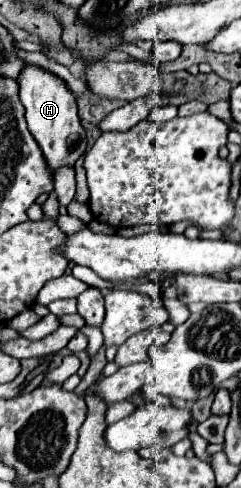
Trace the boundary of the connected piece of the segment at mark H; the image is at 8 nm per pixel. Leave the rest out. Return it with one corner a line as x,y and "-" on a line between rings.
26,64
18,76
18,84
20,84
20,100
26,108
28,130
40,144
40,148
50,164
50,170
54,172
60,166
74,166
74,162
86,150
86,134
84,134
84,128
80,126
76,98
68,90
66,82
60,76
48,72
40,66

